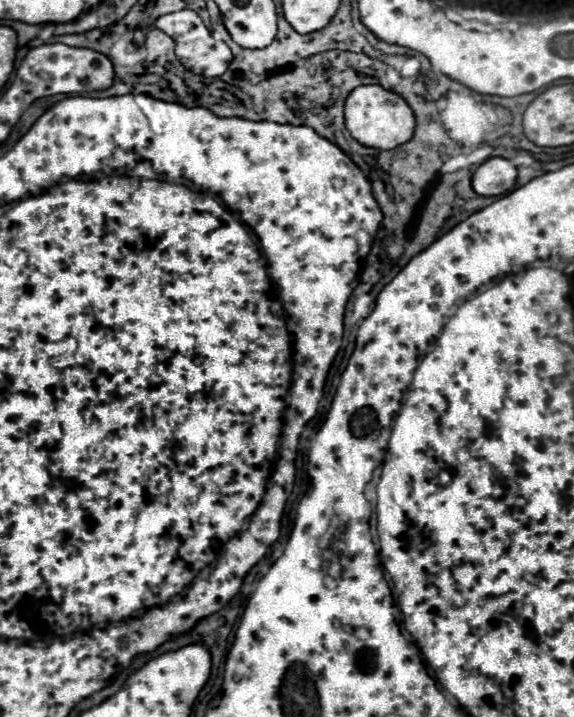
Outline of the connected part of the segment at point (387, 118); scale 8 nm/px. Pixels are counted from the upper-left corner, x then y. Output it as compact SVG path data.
M379 84L357 86L345 100L345 126L359 144L379 150L393 150L413 138L415 116L409 104L395 92L389 92Z

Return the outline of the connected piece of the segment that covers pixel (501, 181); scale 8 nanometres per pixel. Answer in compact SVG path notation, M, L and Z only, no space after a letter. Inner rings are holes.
M489 158L473 174L473 188L481 196L501 196L513 190L517 168L507 158Z

